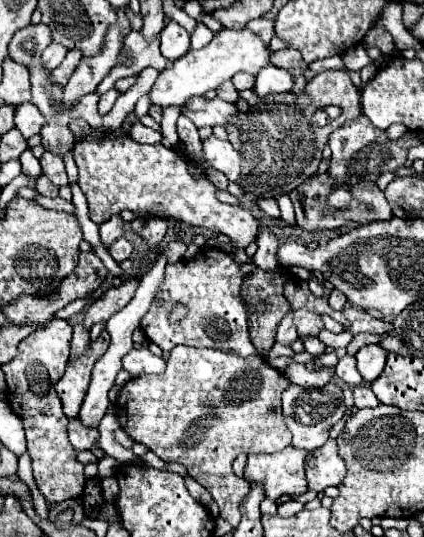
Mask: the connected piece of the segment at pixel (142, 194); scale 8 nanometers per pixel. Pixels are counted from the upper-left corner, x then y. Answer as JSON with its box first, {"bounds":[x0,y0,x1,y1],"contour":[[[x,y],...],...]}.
{"bounds":[73,133,259,249],"contour":[[[105,133],[99,139],[91,139],[91,141],[77,141],[75,149],[73,149],[73,157],[75,163],[79,167],[79,185],[81,191],[87,197],[89,203],[89,217],[99,225],[107,219],[111,219],[111,215],[119,213],[119,211],[135,211],[135,213],[143,213],[143,219],[149,217],[169,217],[169,219],[179,219],[187,225],[197,225],[197,227],[205,227],[205,229],[215,229],[223,235],[227,235],[235,247],[245,249],[251,241],[255,241],[257,237],[257,227],[259,223],[253,219],[253,215],[237,205],[227,205],[215,199],[215,187],[207,177],[193,177],[187,171],[187,161],[181,153],[175,153],[173,149],[163,147],[161,143],[155,145],[143,145],[133,141],[129,135],[113,135],[113,133]]]}

